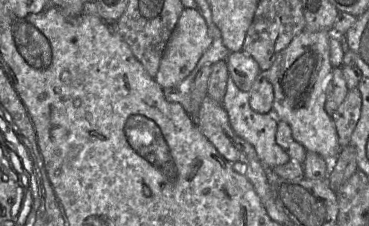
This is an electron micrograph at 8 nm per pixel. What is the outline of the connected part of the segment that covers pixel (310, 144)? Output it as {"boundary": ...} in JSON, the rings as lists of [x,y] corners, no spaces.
{"boundary":[[[305,29],[295,36],[289,45],[283,49],[265,76],[274,89],[272,114],[279,120],[289,124],[293,138],[299,142],[306,151],[314,152],[325,160],[332,162],[341,150],[335,124],[332,117],[325,110],[326,94],[329,87],[329,77],[333,66],[330,63],[329,42],[333,31],[312,32]]]}

